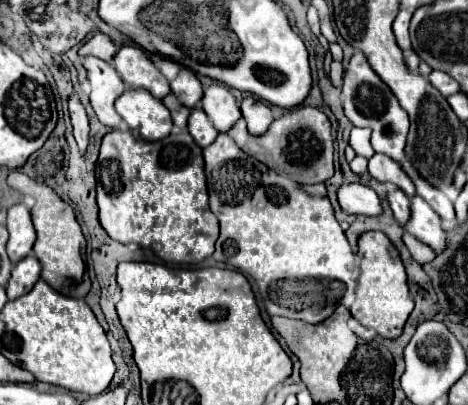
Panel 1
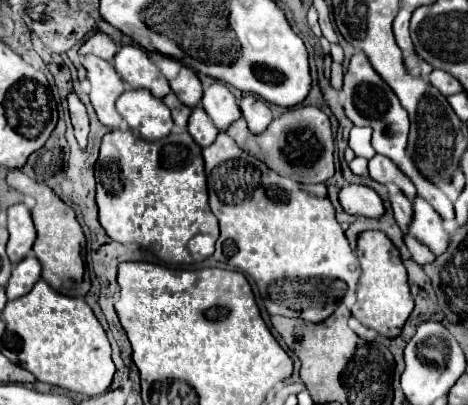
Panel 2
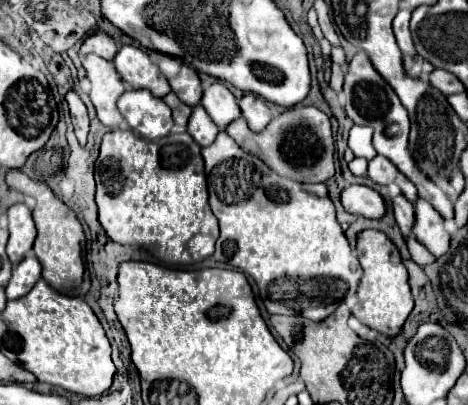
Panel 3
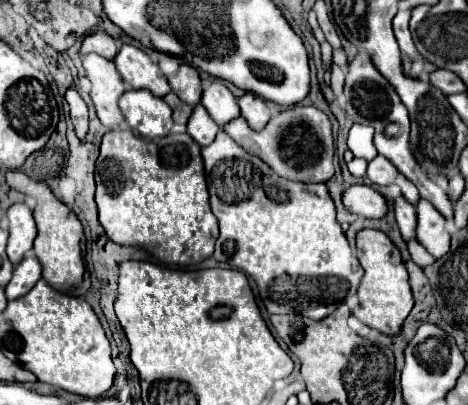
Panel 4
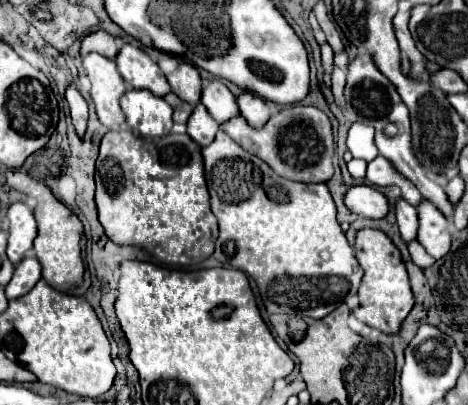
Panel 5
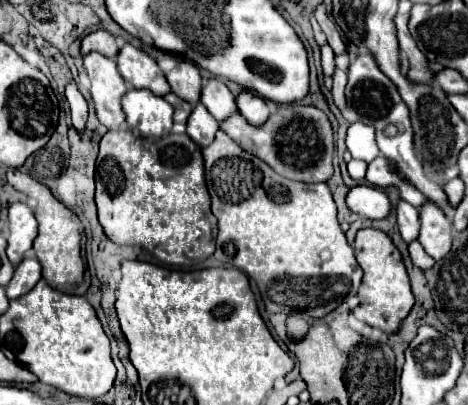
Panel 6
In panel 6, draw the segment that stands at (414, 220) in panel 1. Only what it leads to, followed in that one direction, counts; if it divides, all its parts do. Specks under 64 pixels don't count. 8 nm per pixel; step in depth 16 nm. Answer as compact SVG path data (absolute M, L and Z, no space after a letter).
M426 202L418 208L420 212L420 236L418 242L424 246L424 250L434 256L434 260L444 258L450 252L452 246L452 234L450 234L450 220L446 222L444 212L436 208L434 204Z

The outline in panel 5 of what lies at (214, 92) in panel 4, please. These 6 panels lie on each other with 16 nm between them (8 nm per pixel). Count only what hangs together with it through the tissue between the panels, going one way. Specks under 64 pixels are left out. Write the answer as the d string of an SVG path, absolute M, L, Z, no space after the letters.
M212 80L212 82L202 90L202 100L200 100L200 102L206 106L208 114L210 114L218 124L224 124L224 122L228 122L228 118L240 114L234 94L226 88L226 84L224 84L222 80Z

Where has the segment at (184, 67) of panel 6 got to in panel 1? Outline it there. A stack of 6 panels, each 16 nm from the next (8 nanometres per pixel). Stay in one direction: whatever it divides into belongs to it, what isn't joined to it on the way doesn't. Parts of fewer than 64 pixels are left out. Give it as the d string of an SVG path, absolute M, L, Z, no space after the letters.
M182 68L180 74L176 76L176 80L170 82L172 94L186 106L186 108L196 108L198 102L202 100L202 86L200 80L196 78L194 72L190 72L188 68Z

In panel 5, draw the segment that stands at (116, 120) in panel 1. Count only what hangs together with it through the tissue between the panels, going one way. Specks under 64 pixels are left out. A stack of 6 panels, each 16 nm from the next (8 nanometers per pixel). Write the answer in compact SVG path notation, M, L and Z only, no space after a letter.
M88 54L84 56L84 68L92 82L90 96L94 100L98 120L110 130L120 128L124 124L124 114L118 106L118 100L126 92L126 84L118 74L114 60L108 60L100 54Z

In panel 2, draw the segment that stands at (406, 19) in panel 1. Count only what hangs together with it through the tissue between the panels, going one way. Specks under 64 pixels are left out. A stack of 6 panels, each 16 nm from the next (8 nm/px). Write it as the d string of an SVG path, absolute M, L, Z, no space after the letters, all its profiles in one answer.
M400 10L396 20L394 20L394 36L396 36L396 42L402 50L414 50L412 48L412 42L410 42L410 32L408 32L408 24L410 24L410 16L412 12L408 10Z

